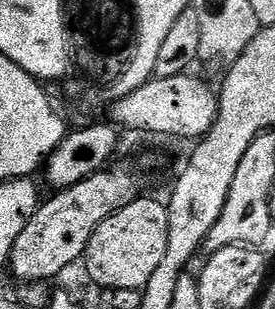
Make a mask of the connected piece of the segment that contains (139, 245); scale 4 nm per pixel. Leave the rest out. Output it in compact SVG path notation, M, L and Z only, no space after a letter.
M140 196L136 202L118 210L93 232L87 245L85 263L94 285L103 290L133 288L142 290L153 272L161 265L165 247L169 245L169 216L167 207L155 198Z

